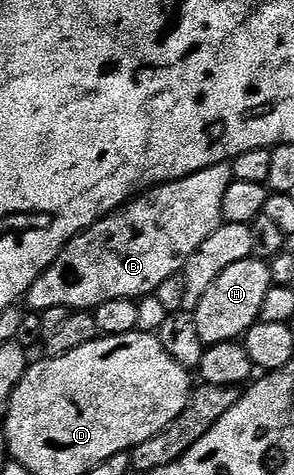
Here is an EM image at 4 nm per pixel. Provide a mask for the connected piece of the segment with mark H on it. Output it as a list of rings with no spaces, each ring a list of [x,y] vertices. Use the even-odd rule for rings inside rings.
[[[252,256],[237,260],[237,264],[225,268],[225,272],[221,272],[221,276],[209,284],[205,296],[201,296],[193,311],[197,320],[197,333],[201,335],[204,347],[242,339],[247,330],[259,321],[261,304],[272,284],[271,267],[264,259]]]

